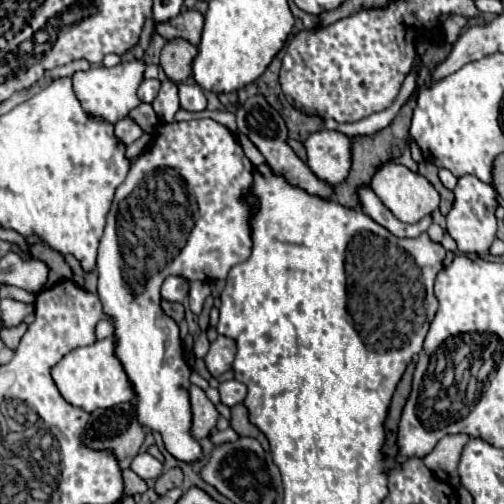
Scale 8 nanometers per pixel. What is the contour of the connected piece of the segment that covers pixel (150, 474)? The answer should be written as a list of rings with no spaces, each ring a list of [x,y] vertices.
[[[139,452],[131,462],[131,470],[137,476],[141,476],[143,480],[149,480],[149,478],[159,478],[159,474],[163,470],[163,464],[157,458],[153,458],[151,454]]]

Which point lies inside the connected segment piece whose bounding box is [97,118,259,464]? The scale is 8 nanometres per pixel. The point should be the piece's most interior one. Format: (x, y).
(185, 208)

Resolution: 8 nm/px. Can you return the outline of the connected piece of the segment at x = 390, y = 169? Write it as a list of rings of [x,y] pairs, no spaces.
[[[385,162],[377,168],[377,172],[371,178],[371,188],[373,192],[379,196],[379,200],[401,220],[401,222],[417,222],[421,220],[425,214],[431,214],[437,206],[439,206],[439,192],[435,190],[435,186],[421,176],[419,172],[409,170],[403,164],[397,162]]]

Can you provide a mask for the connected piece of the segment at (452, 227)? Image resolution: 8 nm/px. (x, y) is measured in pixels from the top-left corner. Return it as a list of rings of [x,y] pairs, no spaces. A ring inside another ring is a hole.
[[[461,176],[455,186],[455,204],[451,212],[447,214],[447,232],[457,242],[457,248],[461,254],[485,254],[495,240],[497,232],[497,220],[495,220],[495,208],[497,208],[497,194],[491,184],[481,182],[475,176]]]

